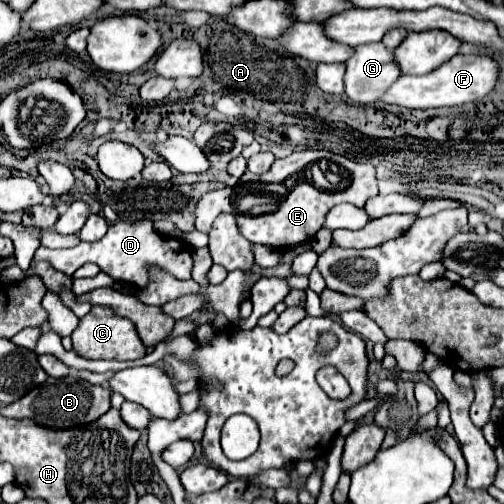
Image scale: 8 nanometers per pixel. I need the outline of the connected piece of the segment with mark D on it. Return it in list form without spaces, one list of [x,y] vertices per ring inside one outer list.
[[[149,219],[135,221],[135,223],[115,221],[109,227],[107,235],[97,243],[79,243],[77,247],[71,247],[71,249],[39,247],[33,255],[33,263],[39,263],[39,261],[47,261],[49,265],[53,265],[57,271],[65,275],[73,275],[85,263],[95,263],[101,267],[103,273],[111,275],[115,281],[133,283],[139,289],[145,289],[149,285],[151,267],[157,267],[173,275],[175,279],[191,279],[191,269],[193,269],[193,259],[191,259],[191,251],[187,243],[181,239],[173,239],[173,237],[157,233]]]

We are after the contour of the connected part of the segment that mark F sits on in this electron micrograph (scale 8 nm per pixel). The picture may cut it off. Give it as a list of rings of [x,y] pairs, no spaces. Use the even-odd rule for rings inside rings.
[[[455,55],[427,75],[413,77],[401,75],[381,97],[383,103],[401,105],[407,109],[429,109],[429,107],[453,107],[483,99],[497,81],[499,67],[489,55]]]

